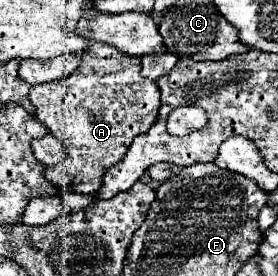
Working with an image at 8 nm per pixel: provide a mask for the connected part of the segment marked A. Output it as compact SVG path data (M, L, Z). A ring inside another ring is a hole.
M101 42L85 50L81 66L67 78L37 84L29 92L35 106L35 118L67 148L69 160L61 166L49 166L45 178L61 190L95 196L101 188L101 176L107 168L121 162L135 136L145 134L159 112L157 82L141 76L139 58L121 54Z

